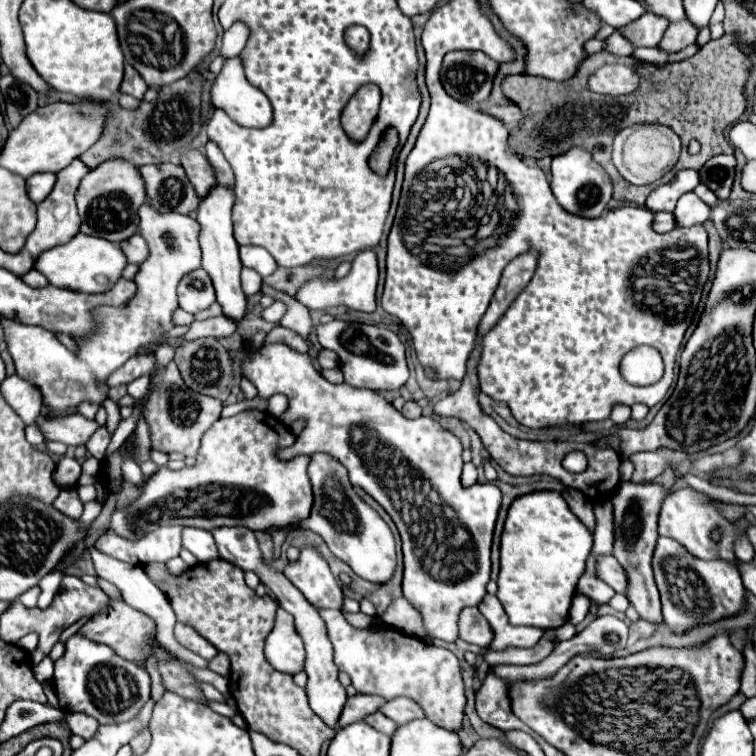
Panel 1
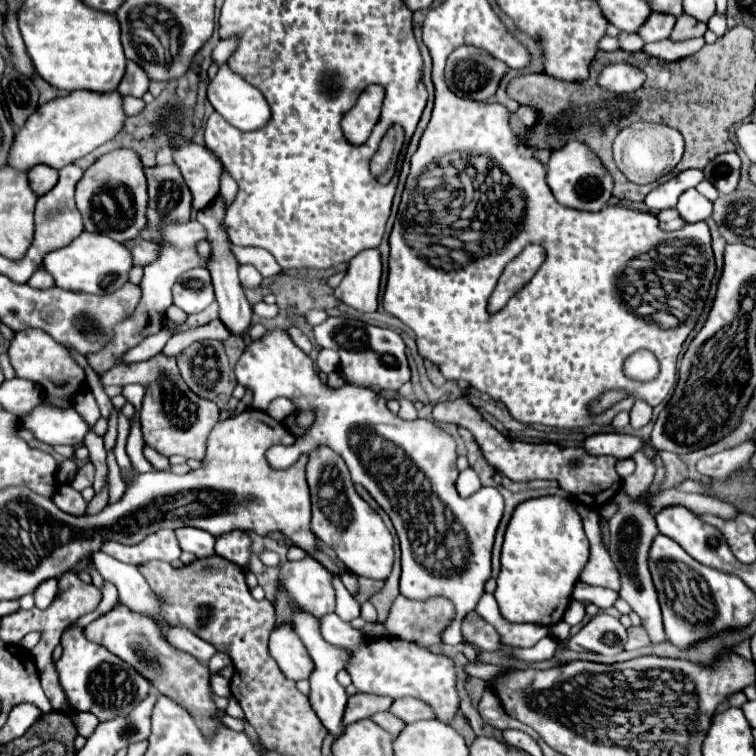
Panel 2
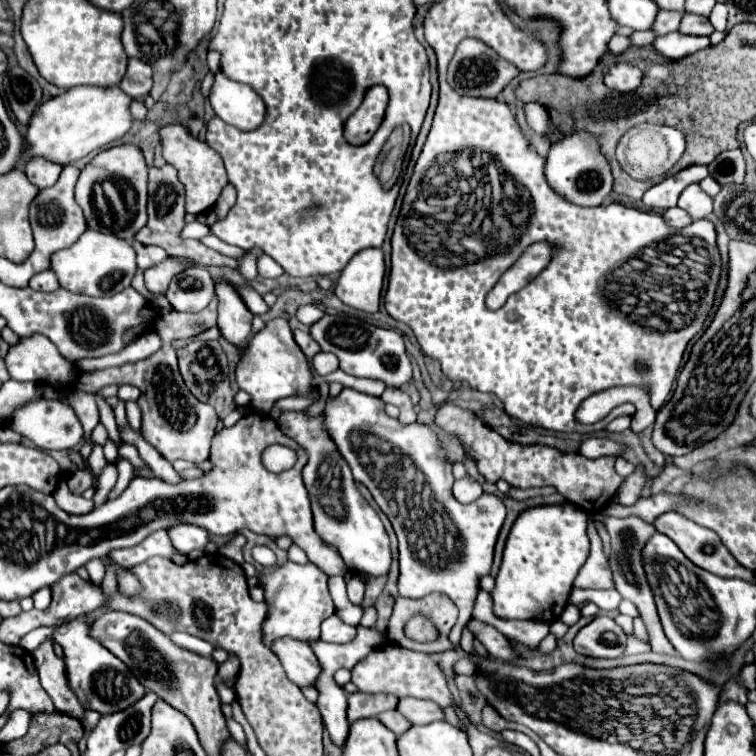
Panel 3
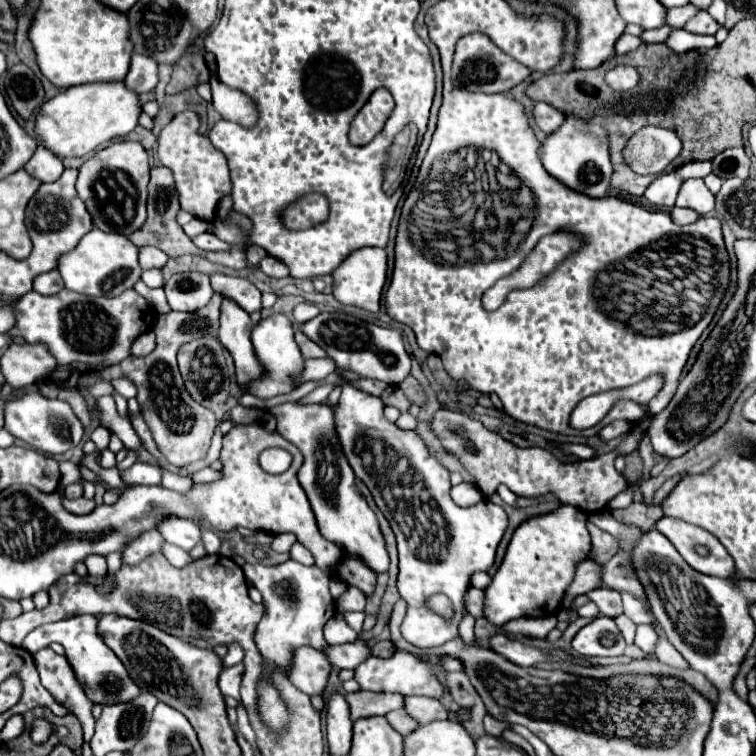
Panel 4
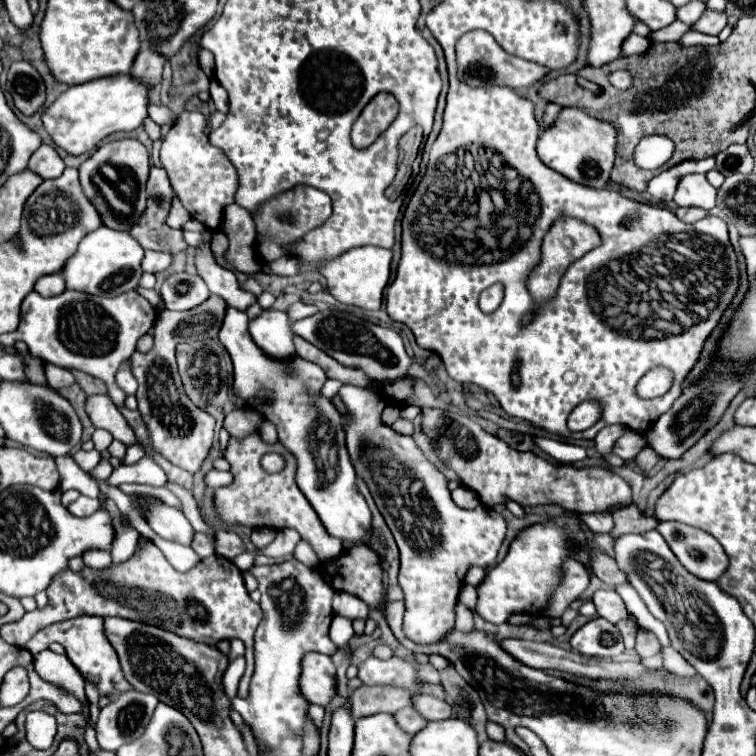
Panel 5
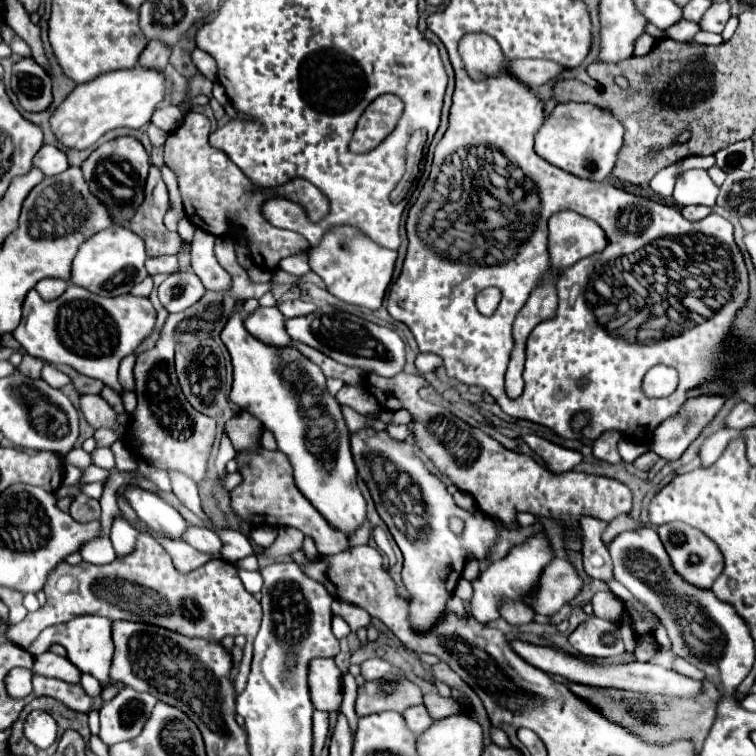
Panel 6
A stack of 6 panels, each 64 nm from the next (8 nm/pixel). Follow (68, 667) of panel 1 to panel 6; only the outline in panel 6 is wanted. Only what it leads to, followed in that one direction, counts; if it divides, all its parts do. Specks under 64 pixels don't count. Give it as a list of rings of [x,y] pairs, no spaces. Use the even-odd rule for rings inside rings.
[[[78,616],[70,622],[64,624],[56,624],[50,626],[46,630],[40,632],[40,636],[30,644],[28,651],[33,656],[38,656],[49,650],[54,643],[62,644],[68,652],[68,660],[72,660],[72,664],[86,674],[92,674],[94,678],[98,678],[100,684],[108,684],[110,682],[110,666],[112,666],[112,656],[114,656],[114,644],[112,644],[112,636],[110,636],[110,620],[102,618],[102,616]]]

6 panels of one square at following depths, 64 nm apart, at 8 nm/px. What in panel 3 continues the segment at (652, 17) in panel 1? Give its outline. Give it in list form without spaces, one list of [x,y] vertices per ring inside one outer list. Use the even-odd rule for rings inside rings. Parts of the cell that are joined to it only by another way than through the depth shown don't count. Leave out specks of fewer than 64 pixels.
[[[660,10],[650,30],[652,30],[656,36],[664,36],[664,34],[676,32],[682,16],[684,16],[684,12],[666,12],[666,10]]]

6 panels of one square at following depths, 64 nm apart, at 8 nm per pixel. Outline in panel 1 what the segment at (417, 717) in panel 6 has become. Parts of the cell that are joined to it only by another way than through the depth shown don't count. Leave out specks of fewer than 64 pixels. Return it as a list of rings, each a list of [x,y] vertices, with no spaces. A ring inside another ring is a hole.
[[[380,712],[370,714],[368,718],[364,718],[364,722],[366,722],[366,724],[370,724],[372,728],[376,728],[378,732],[388,734],[388,736],[392,736],[392,734],[394,734],[394,730],[396,730],[396,724],[394,724],[390,718],[386,718],[384,714],[380,714]]]

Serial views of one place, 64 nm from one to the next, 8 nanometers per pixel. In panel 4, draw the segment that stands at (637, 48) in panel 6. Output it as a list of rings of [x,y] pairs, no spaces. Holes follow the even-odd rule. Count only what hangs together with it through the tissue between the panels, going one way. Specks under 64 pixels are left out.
[[[622,34],[622,38],[618,38],[618,40],[616,40],[614,50],[616,50],[616,54],[626,54],[626,52],[630,52],[630,50],[638,48],[638,46],[640,46],[638,36],[628,36],[628,34]]]

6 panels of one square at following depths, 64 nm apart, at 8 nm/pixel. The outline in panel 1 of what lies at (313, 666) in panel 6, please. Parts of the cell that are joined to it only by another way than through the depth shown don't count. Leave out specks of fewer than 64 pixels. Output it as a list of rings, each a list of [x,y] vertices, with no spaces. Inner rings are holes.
[[[278,608],[274,628],[264,640],[266,660],[280,672],[296,674],[304,668],[304,644],[296,632],[294,618],[284,608]]]

